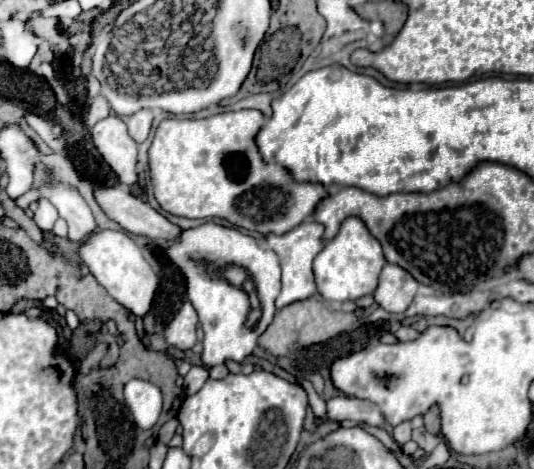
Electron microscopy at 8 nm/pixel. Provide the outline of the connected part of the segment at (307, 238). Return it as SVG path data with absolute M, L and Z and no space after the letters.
M307 218L299 226L295 226L293 230L289 230L281 236L279 234L267 234L267 246L277 254L279 264L281 264L281 294L277 298L277 308L283 308L283 306L289 306L293 302L311 298L317 292L311 264L313 264L313 258L323 250L323 228L321 228L321 224Z

